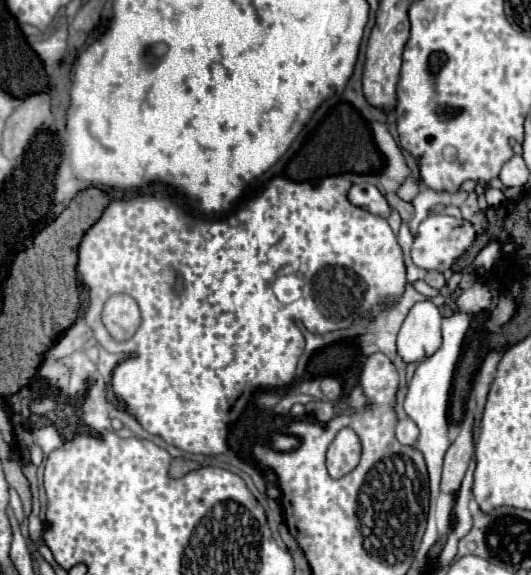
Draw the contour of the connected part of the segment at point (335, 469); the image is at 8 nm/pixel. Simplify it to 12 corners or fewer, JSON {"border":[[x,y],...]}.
{"border":[[343,427],[327,451],[327,471],[339,479],[359,463],[361,445]]}

